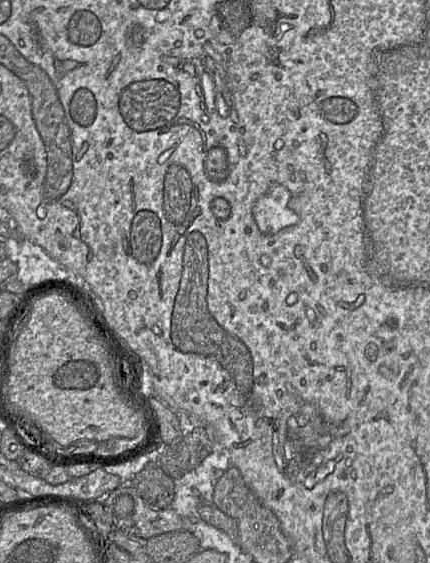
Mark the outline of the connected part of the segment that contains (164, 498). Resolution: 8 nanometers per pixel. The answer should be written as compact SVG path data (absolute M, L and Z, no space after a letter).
M153 462L132 477L131 486L153 509L166 509L174 499L174 480Z

